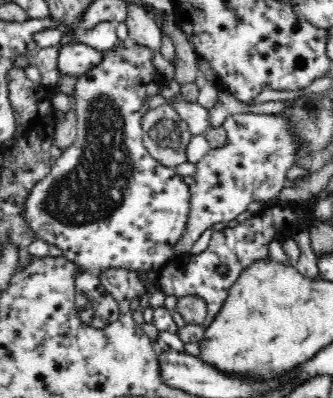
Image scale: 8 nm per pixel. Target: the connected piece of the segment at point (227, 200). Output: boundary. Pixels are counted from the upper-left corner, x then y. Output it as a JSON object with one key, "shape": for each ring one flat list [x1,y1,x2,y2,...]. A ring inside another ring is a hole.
{"shape":[[235,113,227,116,222,123,227,138,218,147,209,150,194,163,195,172,192,174,193,184,189,189,189,212,186,220,185,230,173,245,172,251,175,255,189,254,195,242,201,238,201,234,217,222,230,222,237,219,241,212,247,210,251,202,264,202,273,197,279,197,283,188,287,186,285,173,291,168,293,157,300,146,297,137,286,126,286,120,280,116,256,113]]}

